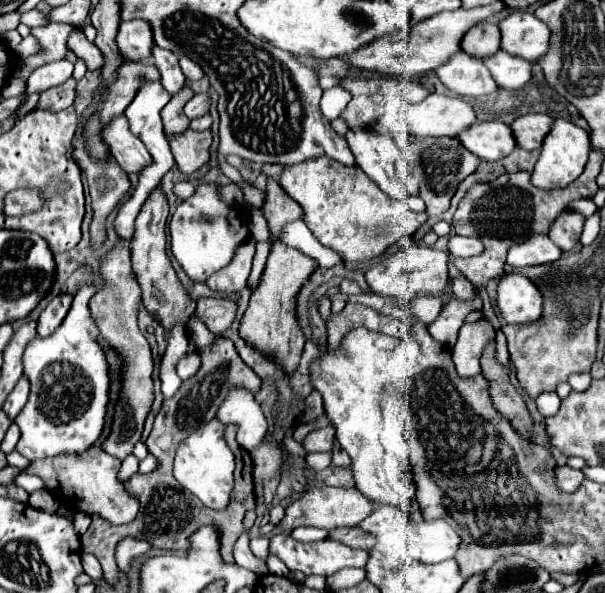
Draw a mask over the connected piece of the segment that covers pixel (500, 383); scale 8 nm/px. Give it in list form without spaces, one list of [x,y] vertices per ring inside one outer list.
[[[493,344],[487,346],[483,358],[481,358],[481,368],[483,368],[483,376],[489,380],[489,392],[493,398],[493,404],[497,406],[497,410],[509,418],[509,422],[513,424],[513,428],[523,436],[523,438],[531,438],[531,430],[533,430],[533,422],[531,416],[525,408],[523,398],[517,394],[515,386],[509,382],[509,374],[511,370],[503,370],[495,360],[493,360]]]

